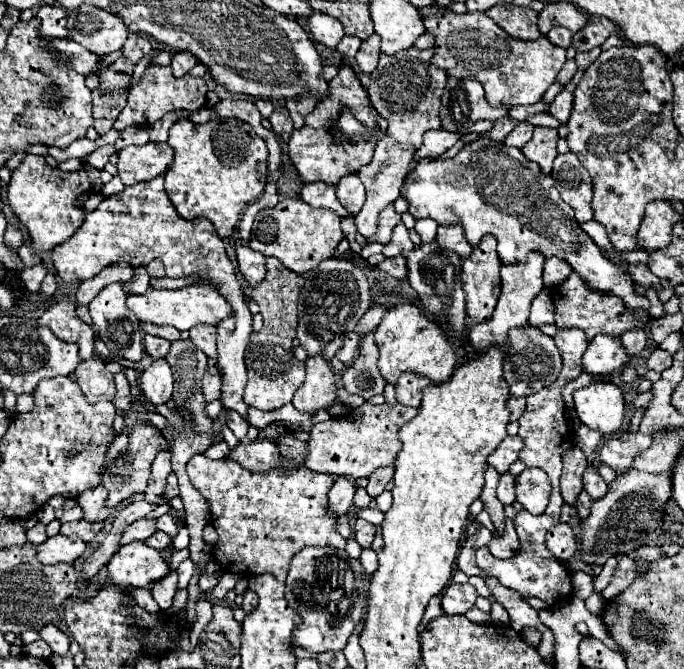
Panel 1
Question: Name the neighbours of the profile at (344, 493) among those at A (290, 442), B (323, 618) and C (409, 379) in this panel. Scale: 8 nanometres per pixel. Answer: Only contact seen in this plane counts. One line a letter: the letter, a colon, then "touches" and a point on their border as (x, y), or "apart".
A: touches (327, 499)
B: apart
C: apart

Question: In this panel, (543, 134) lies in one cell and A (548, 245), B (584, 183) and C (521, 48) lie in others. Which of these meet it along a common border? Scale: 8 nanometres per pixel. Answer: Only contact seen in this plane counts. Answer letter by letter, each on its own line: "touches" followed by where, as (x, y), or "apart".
A: touches (534, 162)
B: touches (552, 164)
C: apart

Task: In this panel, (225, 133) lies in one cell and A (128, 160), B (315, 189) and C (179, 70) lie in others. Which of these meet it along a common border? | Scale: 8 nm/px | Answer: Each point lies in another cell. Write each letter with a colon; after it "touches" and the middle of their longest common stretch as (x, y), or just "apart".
A: touches (173, 158)
B: apart
C: apart

